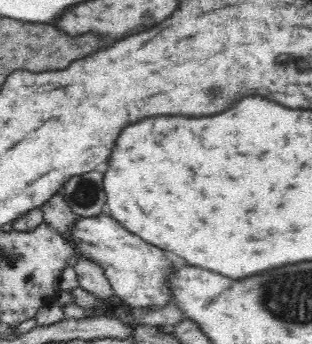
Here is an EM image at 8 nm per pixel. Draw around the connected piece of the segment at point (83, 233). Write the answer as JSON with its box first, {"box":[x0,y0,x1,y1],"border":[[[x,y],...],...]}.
{"box":[63,213,169,307],"border":[[[108,213],[75,216],[66,225],[63,235],[82,261],[90,262],[90,265],[100,269],[122,302],[131,307],[154,307],[167,302],[166,290],[159,280],[169,264],[168,254],[126,229]]]}

